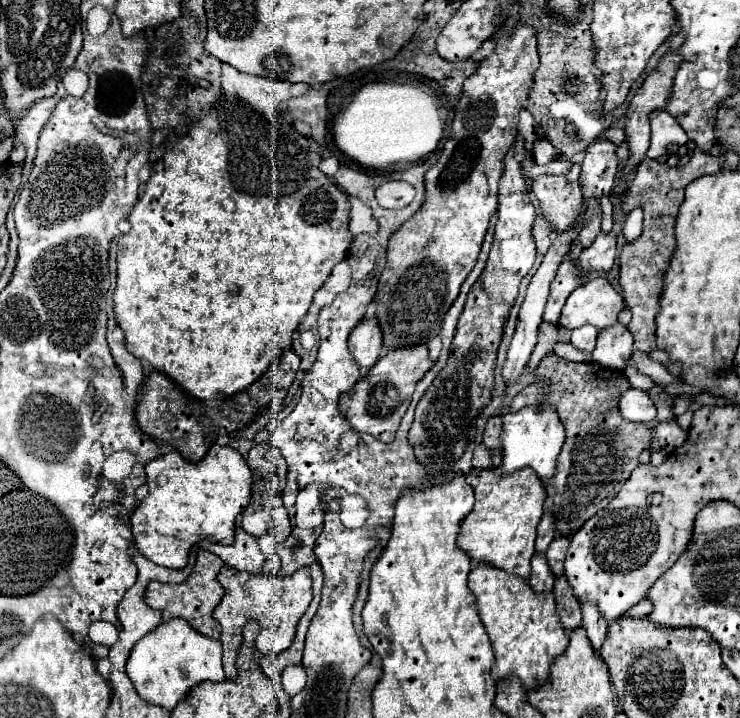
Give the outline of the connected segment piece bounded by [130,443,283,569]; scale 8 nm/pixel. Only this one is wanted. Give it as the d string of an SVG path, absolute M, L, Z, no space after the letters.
M214 443L206 457L198 463L186 461L178 451L170 451L146 463L146 483L150 491L148 497L138 503L130 517L130 529L136 549L156 565L168 569L182 569L194 543L210 539L214 543L230 545L234 541L236 517L248 505L250 491L253 491L258 475L264 477L262 489L265 490L262 490L261 497L263 509L266 513L271 513L272 518L266 532L275 527L273 535L277 542L283 542L283 515L278 515L278 507L270 511L266 507L266 501L280 494L276 475L266 475L266 471L258 469L252 471L248 465L248 456L242 457L236 449Z

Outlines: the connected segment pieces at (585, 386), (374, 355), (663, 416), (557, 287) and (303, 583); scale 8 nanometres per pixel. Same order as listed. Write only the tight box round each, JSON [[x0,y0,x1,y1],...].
[[510,353,652,539],[348,319,382,375],[648,385,676,423],[544,259,586,325],[214,567,312,679]]

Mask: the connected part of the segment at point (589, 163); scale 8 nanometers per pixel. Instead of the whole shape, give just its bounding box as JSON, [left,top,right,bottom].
[580,141,616,199]

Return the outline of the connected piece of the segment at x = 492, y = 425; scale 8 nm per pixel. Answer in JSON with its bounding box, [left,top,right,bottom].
[482,417,502,469]

